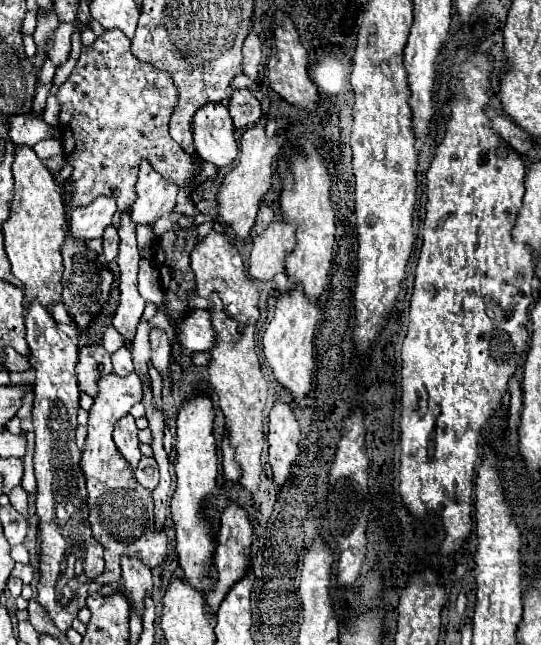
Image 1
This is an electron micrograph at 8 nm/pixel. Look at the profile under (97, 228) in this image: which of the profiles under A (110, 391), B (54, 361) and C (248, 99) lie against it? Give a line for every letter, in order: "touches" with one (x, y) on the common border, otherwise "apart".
A: apart
B: apart
C: apart

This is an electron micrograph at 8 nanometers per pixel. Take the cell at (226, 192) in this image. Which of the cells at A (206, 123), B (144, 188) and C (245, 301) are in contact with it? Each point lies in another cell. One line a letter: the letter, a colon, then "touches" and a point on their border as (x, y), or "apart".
A: touches (238, 150)
B: apart
C: touches (232, 239)

